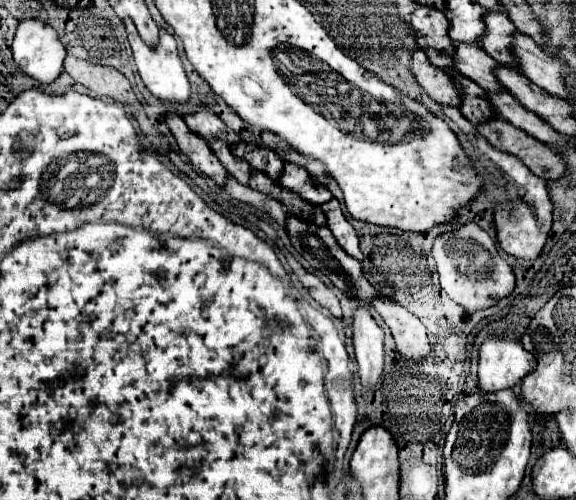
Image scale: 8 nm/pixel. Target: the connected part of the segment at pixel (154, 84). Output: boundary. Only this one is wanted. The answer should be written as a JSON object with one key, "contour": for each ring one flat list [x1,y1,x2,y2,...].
{"contour":[[124,17,124,25,126,25,126,31,128,31,128,41,130,41,130,47,134,51,134,59,136,59,136,65,138,65,138,71,140,71,140,77,144,81,144,85,150,89,152,95,156,95,158,99,162,99,168,107,182,107,186,105,188,97,190,97,190,83,188,83,188,77,184,73,184,65,178,57,178,47,176,47,176,39,160,29,160,37,154,45,146,45,138,31,136,31,136,25,132,23,130,17]]}

